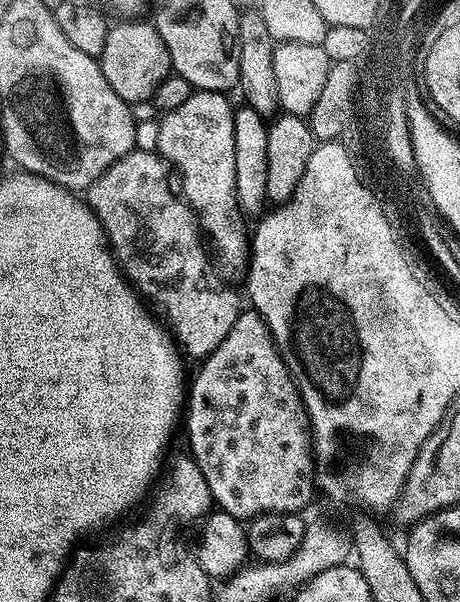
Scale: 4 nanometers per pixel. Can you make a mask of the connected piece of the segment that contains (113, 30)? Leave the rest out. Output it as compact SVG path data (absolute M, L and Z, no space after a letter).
M123 21L120 26L112 25L108 29L103 55L97 61L103 69L105 80L109 80L109 88L113 88L123 102L136 104L146 98L147 101L154 99L155 89L172 73L171 57L150 21Z

